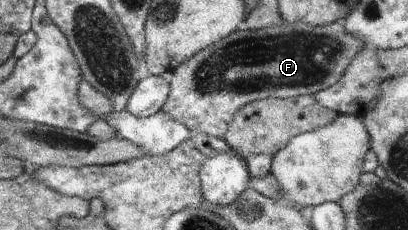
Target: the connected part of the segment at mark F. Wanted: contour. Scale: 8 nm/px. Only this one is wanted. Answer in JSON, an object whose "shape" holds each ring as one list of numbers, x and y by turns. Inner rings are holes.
{"shape":[[301,22,283,23,262,30,232,31,227,37,202,49,199,53,181,62,168,76,170,94,162,110,173,120,181,122,189,134,200,131,224,139,236,111,251,102,269,98,287,99,297,96,315,95,326,87,337,83,345,73,347,66,359,52,367,47,356,35,346,32,340,22,313,27]]}

